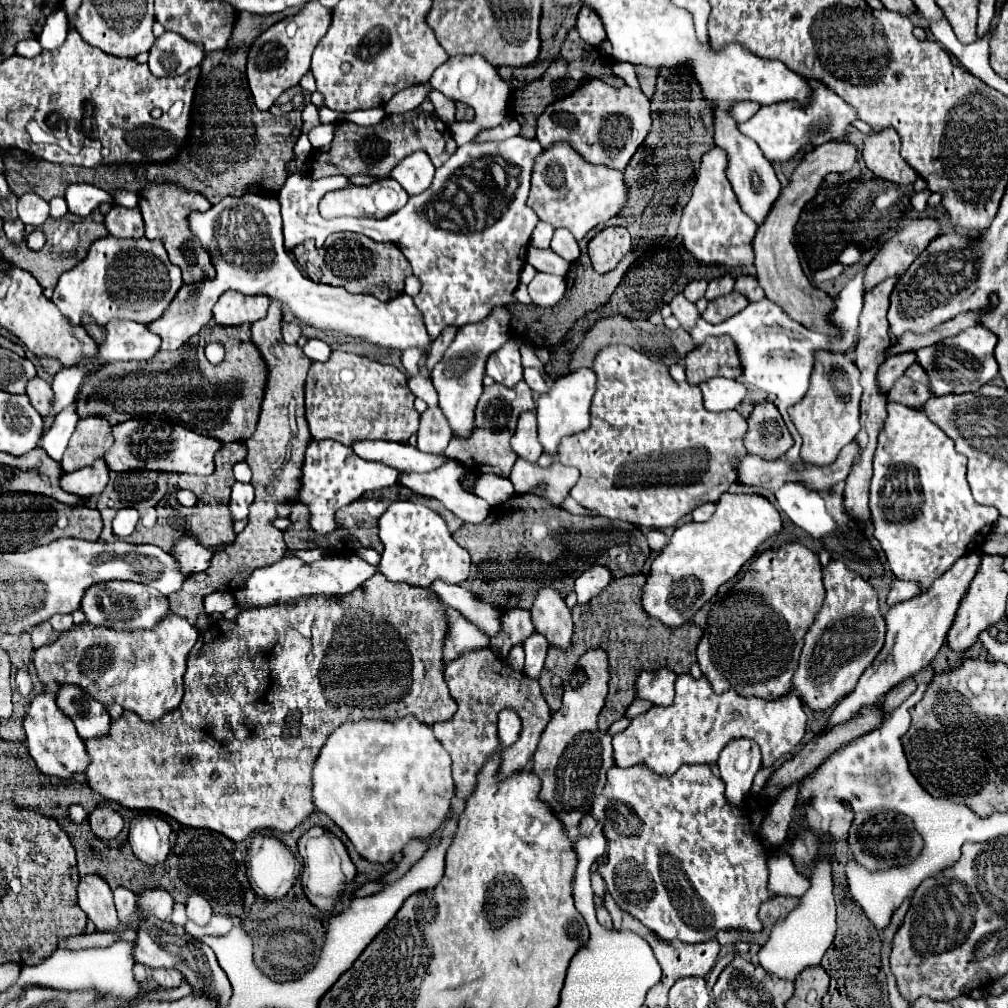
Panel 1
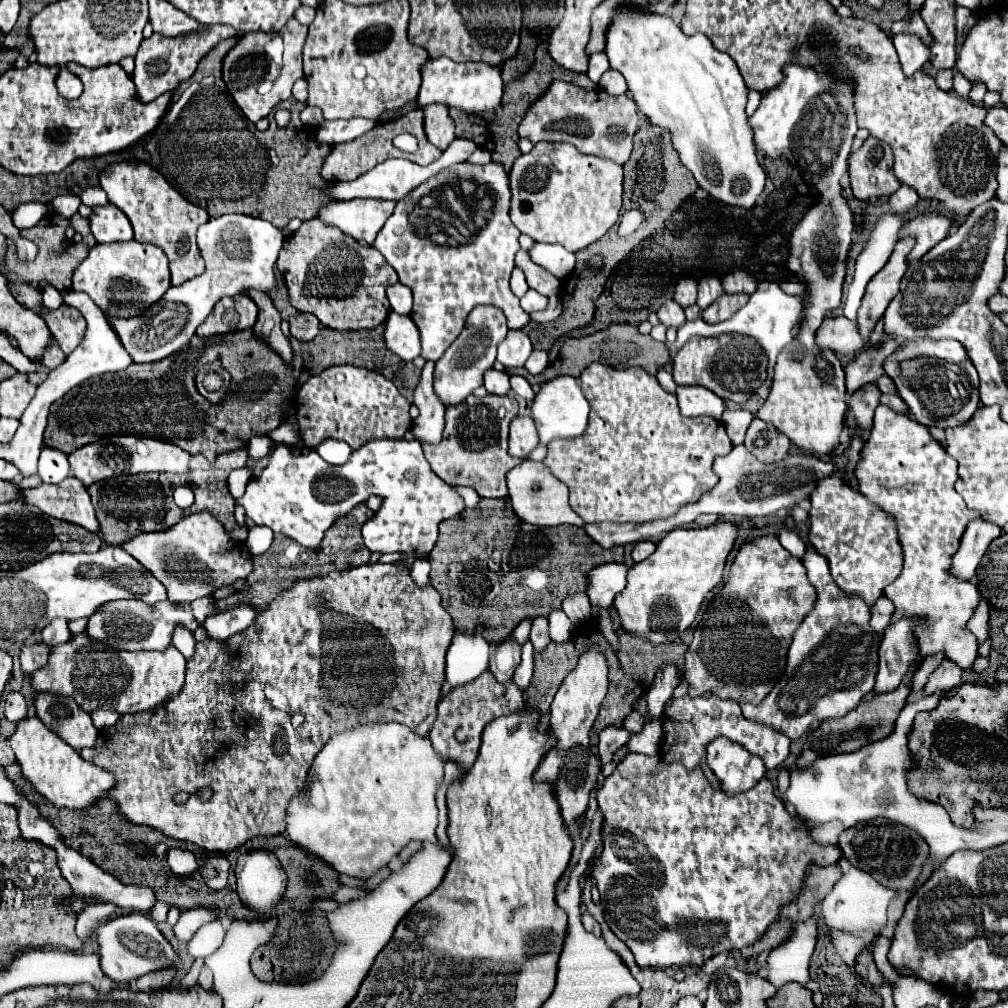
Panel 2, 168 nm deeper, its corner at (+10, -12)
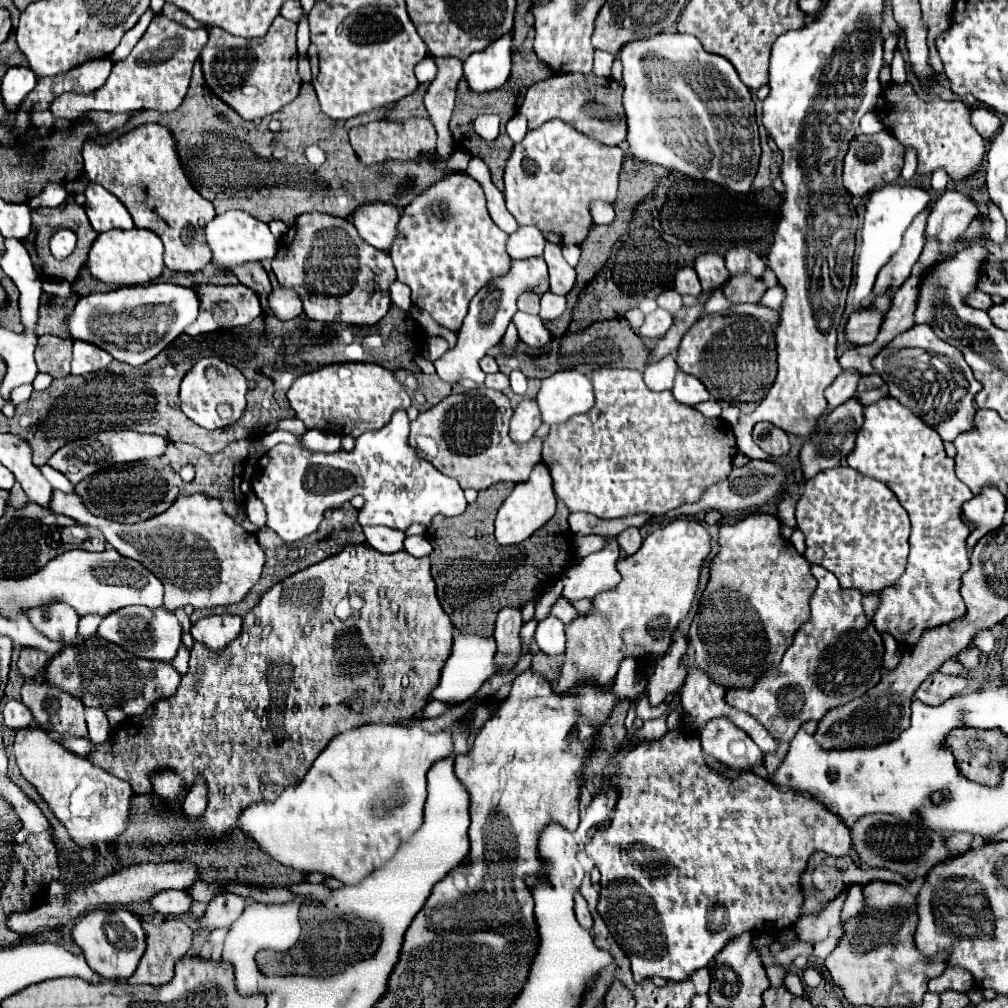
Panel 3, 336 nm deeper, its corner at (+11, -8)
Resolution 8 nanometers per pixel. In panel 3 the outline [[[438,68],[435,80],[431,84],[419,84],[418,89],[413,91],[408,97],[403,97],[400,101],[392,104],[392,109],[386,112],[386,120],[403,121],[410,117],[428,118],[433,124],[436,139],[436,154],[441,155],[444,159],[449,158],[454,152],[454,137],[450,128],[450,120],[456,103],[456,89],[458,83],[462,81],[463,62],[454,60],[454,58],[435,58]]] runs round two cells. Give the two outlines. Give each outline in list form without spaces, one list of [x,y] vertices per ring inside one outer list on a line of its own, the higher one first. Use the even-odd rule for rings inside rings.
[[[435,58],[435,62],[438,72],[435,80],[428,84],[424,106],[437,135],[436,154],[447,159],[454,152],[450,120],[456,103],[456,89],[463,79],[463,62],[454,58]]]
[[[419,84],[418,89],[413,91],[408,97],[403,97],[400,101],[392,104],[392,109],[386,112],[386,120],[403,121],[410,117],[428,118],[428,113],[424,106],[424,95],[427,92],[428,84]]]

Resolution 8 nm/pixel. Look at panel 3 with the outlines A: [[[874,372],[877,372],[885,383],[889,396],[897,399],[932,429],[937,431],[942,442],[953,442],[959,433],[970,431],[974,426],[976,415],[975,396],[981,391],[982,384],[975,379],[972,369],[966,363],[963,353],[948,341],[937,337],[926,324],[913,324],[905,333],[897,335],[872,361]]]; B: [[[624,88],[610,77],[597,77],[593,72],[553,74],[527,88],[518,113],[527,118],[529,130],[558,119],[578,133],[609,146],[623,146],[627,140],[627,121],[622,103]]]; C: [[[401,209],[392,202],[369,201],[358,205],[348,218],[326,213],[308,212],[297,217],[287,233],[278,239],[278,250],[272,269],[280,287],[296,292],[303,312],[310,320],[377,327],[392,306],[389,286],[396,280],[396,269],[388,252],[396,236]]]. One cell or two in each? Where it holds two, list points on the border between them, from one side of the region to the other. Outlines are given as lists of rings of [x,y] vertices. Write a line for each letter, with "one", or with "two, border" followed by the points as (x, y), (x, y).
A: one
B: one
C: two, border (349, 217), (353, 227), (362, 239), (372, 246), (387, 252)

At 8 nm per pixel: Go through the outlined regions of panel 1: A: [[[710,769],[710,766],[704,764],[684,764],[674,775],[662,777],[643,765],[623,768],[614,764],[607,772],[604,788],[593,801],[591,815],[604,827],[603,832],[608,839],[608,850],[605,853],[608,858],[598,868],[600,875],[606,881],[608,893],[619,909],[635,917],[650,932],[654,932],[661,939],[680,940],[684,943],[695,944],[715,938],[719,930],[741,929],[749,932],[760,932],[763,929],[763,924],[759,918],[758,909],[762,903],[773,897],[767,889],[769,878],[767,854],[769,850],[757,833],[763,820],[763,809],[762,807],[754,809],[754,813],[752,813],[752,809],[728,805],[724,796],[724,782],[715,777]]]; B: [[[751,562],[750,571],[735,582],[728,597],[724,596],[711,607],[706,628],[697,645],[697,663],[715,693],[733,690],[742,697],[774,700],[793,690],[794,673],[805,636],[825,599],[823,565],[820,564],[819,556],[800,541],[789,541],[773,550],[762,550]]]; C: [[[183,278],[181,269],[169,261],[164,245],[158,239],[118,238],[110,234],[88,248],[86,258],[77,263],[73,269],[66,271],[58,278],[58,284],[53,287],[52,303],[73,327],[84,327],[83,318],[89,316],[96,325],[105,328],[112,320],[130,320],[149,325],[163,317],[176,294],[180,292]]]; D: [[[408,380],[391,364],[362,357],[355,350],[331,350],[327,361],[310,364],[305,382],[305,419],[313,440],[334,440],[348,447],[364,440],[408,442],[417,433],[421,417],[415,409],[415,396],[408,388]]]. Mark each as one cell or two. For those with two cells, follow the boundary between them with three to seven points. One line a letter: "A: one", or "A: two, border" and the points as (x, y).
A: one
B: one
C: one
D: one

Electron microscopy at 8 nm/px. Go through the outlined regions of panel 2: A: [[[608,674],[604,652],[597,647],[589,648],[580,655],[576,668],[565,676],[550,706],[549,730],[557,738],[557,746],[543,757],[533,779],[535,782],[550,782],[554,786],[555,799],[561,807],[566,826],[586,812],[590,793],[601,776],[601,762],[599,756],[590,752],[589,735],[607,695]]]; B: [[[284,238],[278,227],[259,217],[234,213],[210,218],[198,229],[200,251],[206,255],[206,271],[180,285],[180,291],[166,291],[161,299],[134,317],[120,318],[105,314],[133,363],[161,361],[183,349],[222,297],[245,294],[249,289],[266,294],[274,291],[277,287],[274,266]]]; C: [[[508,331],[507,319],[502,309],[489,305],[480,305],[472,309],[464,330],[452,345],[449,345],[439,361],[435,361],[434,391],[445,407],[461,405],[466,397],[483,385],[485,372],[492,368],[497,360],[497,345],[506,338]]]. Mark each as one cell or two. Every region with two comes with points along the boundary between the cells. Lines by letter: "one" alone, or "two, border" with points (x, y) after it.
A: one
B: one
C: one

